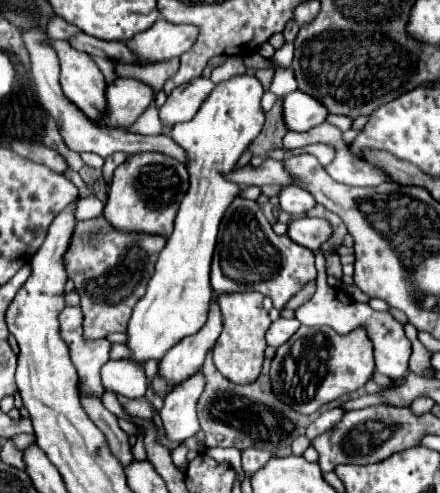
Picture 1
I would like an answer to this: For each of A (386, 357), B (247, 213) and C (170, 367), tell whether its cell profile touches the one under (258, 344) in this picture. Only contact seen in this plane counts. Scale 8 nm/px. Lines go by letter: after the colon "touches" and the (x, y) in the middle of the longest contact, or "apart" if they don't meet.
A: apart
B: touches (242, 291)
C: touches (222, 322)

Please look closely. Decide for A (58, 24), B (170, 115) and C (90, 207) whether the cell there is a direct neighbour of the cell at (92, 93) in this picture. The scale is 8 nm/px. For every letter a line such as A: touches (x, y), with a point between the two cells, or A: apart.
A: touches (58, 39)
B: apart
C: apart

